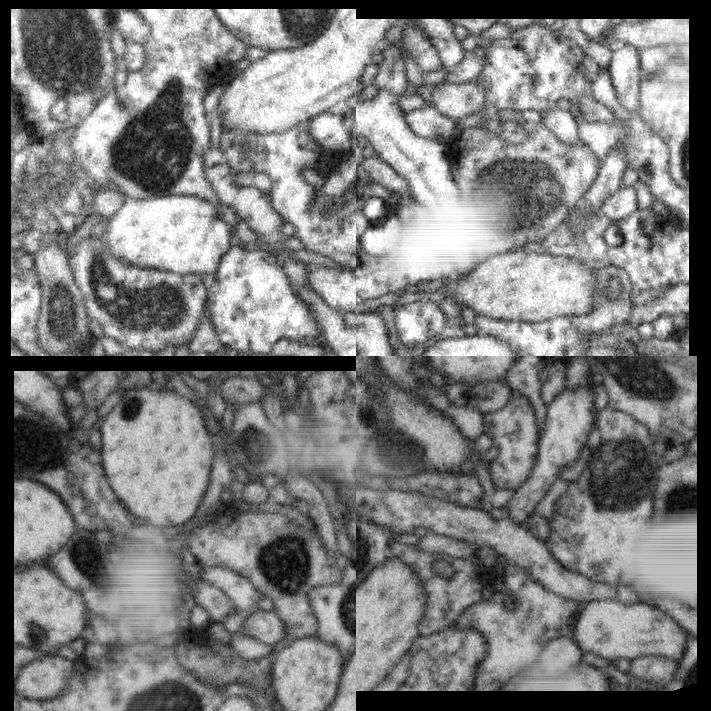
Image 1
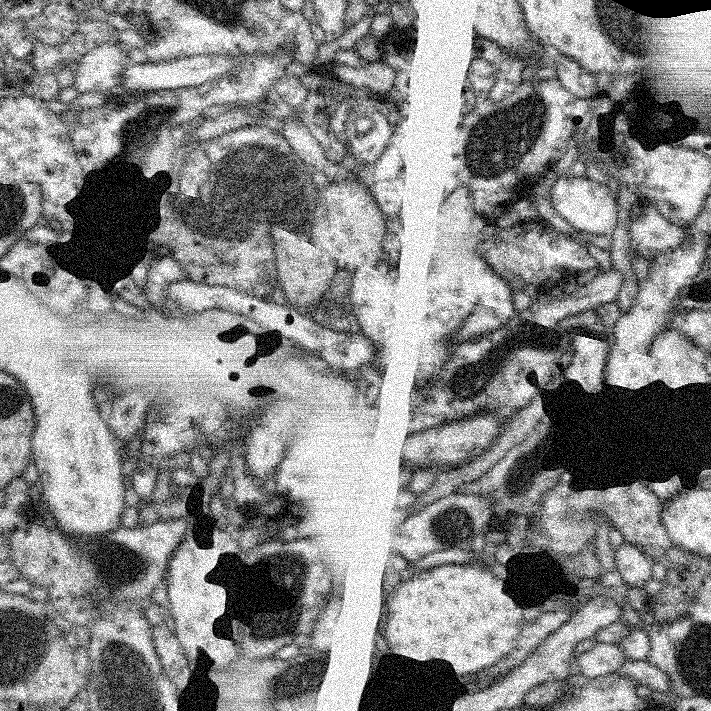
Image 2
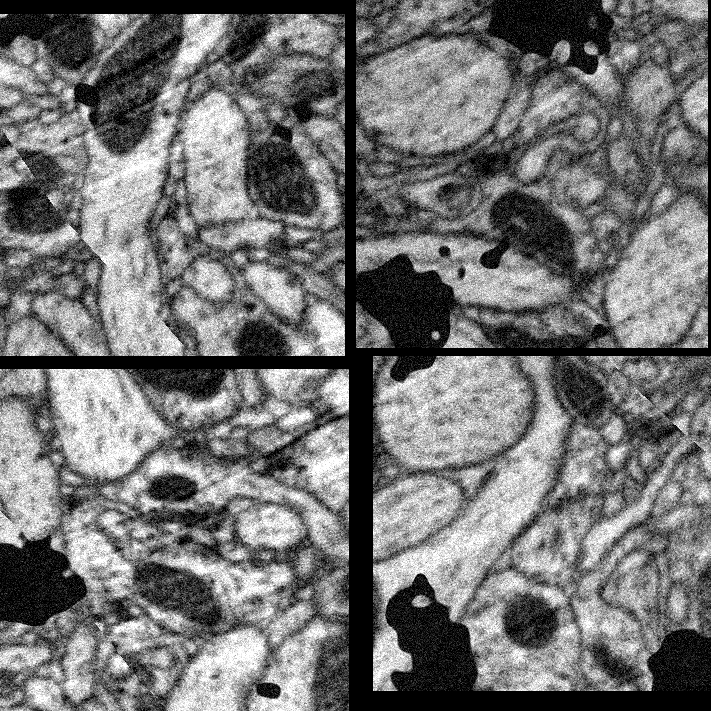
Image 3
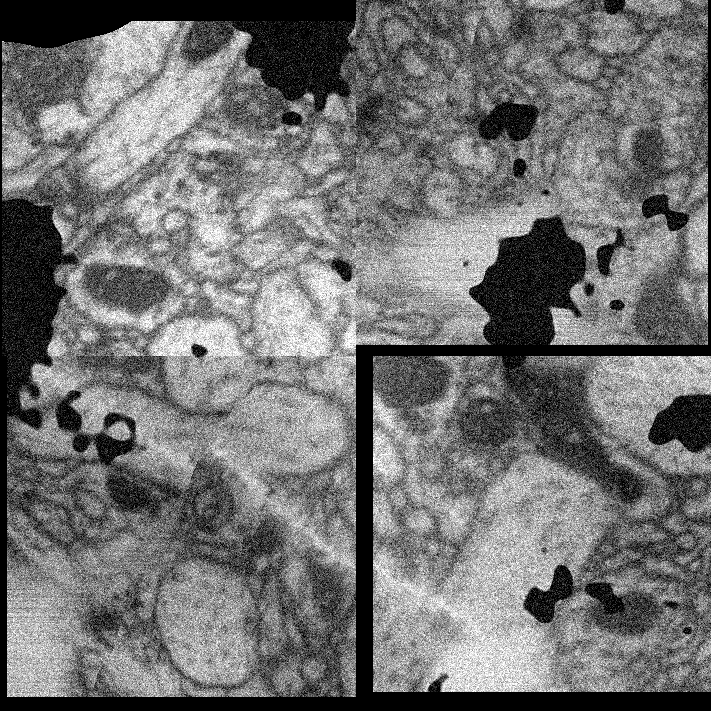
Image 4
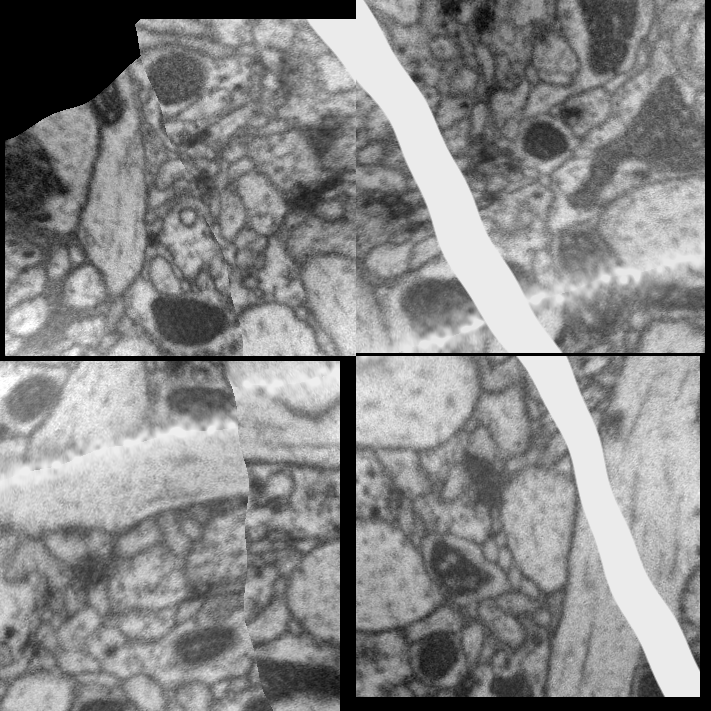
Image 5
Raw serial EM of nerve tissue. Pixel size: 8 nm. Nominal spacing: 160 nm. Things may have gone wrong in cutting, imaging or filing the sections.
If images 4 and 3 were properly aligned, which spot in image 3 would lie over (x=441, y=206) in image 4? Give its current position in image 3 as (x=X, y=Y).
(x=693, y=581)

